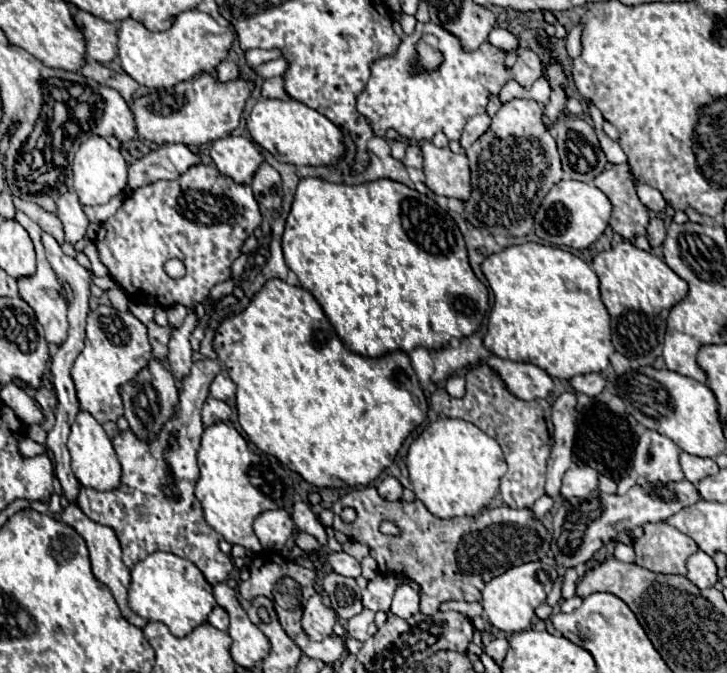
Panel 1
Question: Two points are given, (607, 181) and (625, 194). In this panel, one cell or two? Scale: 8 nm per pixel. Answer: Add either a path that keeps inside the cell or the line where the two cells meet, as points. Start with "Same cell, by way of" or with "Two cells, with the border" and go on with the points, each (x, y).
Same cell, by way of (617, 185)

